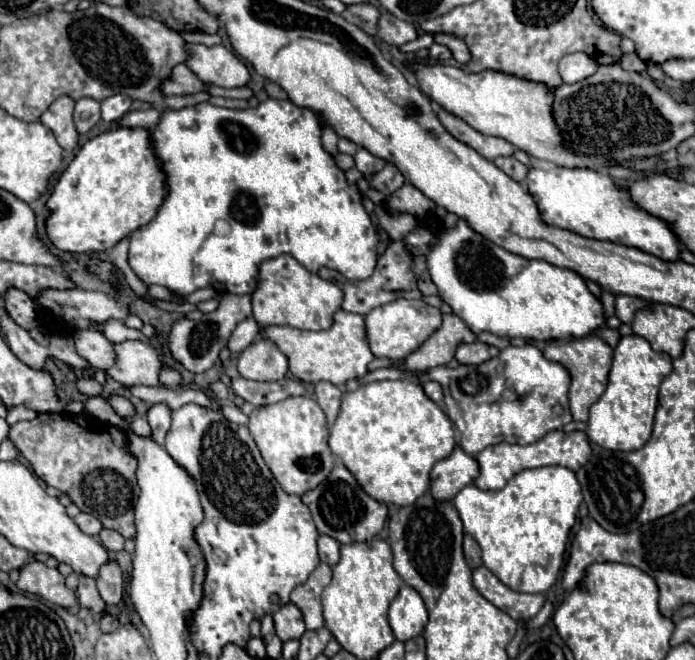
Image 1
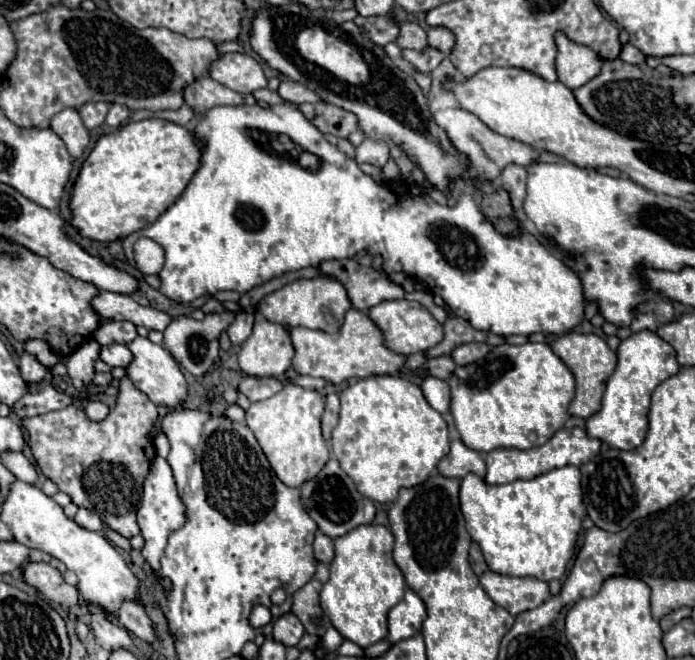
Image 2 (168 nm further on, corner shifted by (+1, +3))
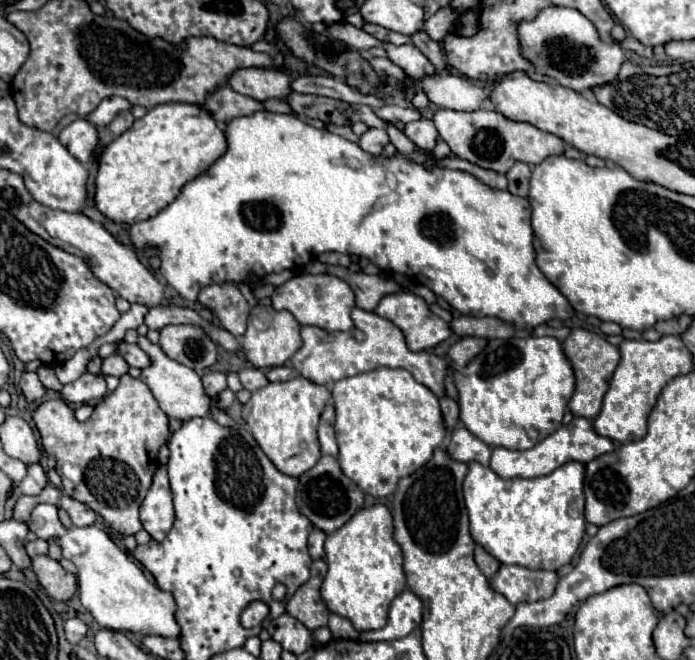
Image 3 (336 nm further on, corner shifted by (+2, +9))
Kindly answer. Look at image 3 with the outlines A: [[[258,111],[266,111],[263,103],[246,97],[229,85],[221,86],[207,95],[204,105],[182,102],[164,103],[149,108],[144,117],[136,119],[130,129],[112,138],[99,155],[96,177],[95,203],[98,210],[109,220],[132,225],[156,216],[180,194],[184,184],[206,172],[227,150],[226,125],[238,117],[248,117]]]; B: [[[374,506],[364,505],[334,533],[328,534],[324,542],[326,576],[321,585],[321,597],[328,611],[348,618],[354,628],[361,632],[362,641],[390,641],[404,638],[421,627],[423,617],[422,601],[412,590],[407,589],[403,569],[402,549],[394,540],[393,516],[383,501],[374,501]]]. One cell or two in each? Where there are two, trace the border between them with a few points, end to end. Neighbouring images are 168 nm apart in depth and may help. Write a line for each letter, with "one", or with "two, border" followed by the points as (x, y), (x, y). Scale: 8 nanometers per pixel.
A: two, border (203, 105), (205, 110), (223, 130)
B: two, border (406, 589), (390, 603), (383, 626), (377, 629), (365, 630), (361, 633)

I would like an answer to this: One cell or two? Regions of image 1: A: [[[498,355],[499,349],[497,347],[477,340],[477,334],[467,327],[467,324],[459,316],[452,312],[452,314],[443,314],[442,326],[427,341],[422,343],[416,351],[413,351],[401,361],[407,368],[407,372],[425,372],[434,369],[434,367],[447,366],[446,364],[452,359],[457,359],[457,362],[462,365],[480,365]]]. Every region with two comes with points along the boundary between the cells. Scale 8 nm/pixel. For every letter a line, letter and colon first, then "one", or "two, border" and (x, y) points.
A: two, border (477, 340), (460, 345), (455, 350), (455, 358)

